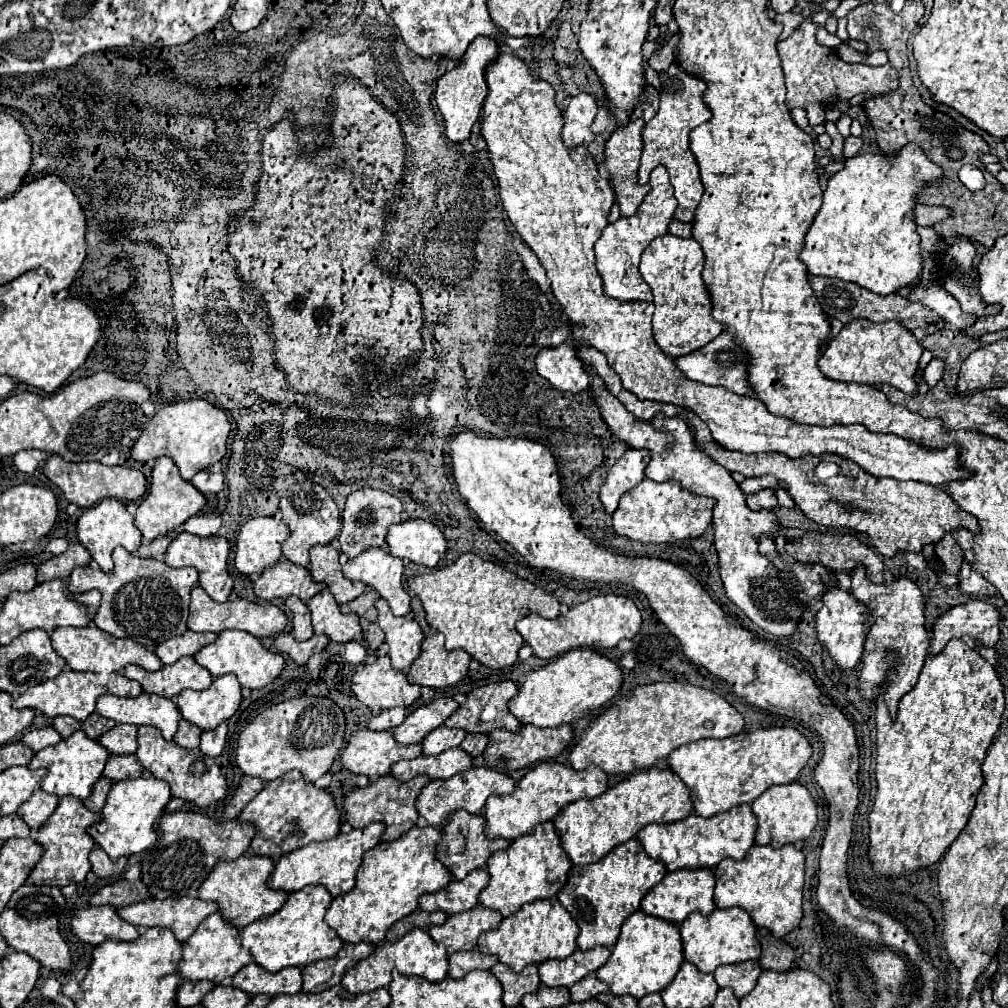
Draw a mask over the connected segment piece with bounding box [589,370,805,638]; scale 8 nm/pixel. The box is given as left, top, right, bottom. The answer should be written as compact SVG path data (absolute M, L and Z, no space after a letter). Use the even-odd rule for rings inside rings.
M591 370L591 384L589 394L599 406L601 418L607 422L611 432L625 442L629 448L645 448L651 452L651 462L645 468L645 476L655 482L665 480L679 480L683 488L695 492L699 496L707 496L717 500L713 510L713 528L715 528L715 550L719 554L719 574L725 588L727 598L745 612L745 616L757 624L761 630L773 636L793 636L797 624L803 620L805 602L803 602L803 588L795 580L793 574L781 574L775 564L765 558L759 550L759 538L769 536L777 538L781 532L781 524L771 510L767 512L751 512L745 504L745 494L731 478L731 474L715 464L703 450L699 450L693 442L693 433L685 420L681 418L667 418L665 414L655 414L651 420L637 420L633 418L625 406L603 386L603 380ZM783 620L783 622L765 622Z

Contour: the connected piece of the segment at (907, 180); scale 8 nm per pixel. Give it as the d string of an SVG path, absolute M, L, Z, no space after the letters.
M917 144L903 146L895 158L883 154L861 154L845 160L845 168L829 180L823 194L823 206L803 242L801 260L805 262L809 274L853 282L881 296L895 294L905 286L915 286L921 278L923 256L919 248L919 234L915 232L917 226L913 222L913 206L917 204L917 194L923 184L933 182L939 176L939 166L927 160L925 152Z

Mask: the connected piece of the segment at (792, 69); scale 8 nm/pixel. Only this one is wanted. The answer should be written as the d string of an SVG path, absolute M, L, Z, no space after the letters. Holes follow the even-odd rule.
M805 20L787 40L777 42L777 52L781 58L781 66L785 72L787 84L787 106L789 110L801 106L805 108L809 102L817 100L825 106L831 106L837 100L851 100L855 94L869 92L873 96L883 96L893 92L899 86L899 76L891 64L873 68L865 64L845 64L837 58L833 48L819 46L815 40L817 26ZM833 94L837 94L833 98Z

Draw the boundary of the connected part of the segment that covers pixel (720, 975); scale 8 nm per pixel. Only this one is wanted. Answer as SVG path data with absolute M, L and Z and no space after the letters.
M751 960L751 962L733 964L733 966L719 966L713 974L719 986L729 986L737 998L743 998L755 988L761 968L757 960Z

